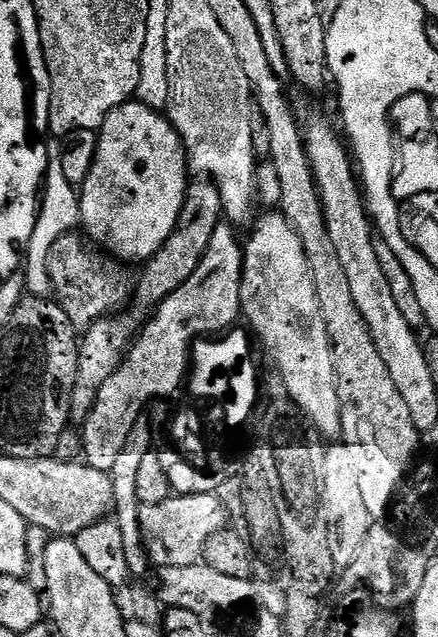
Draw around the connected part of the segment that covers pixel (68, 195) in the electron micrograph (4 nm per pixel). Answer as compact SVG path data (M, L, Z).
M48 144L48 155L50 162L46 168L44 188L40 193L38 218L36 227L30 232L32 243L28 246L30 248L30 277L26 288L32 295L48 295L52 292L50 288L52 274L48 271L48 261L53 254L52 246L56 244L56 239L79 228L82 215L79 190L72 183L68 183L68 178L64 175L64 167L60 164L60 144Z

